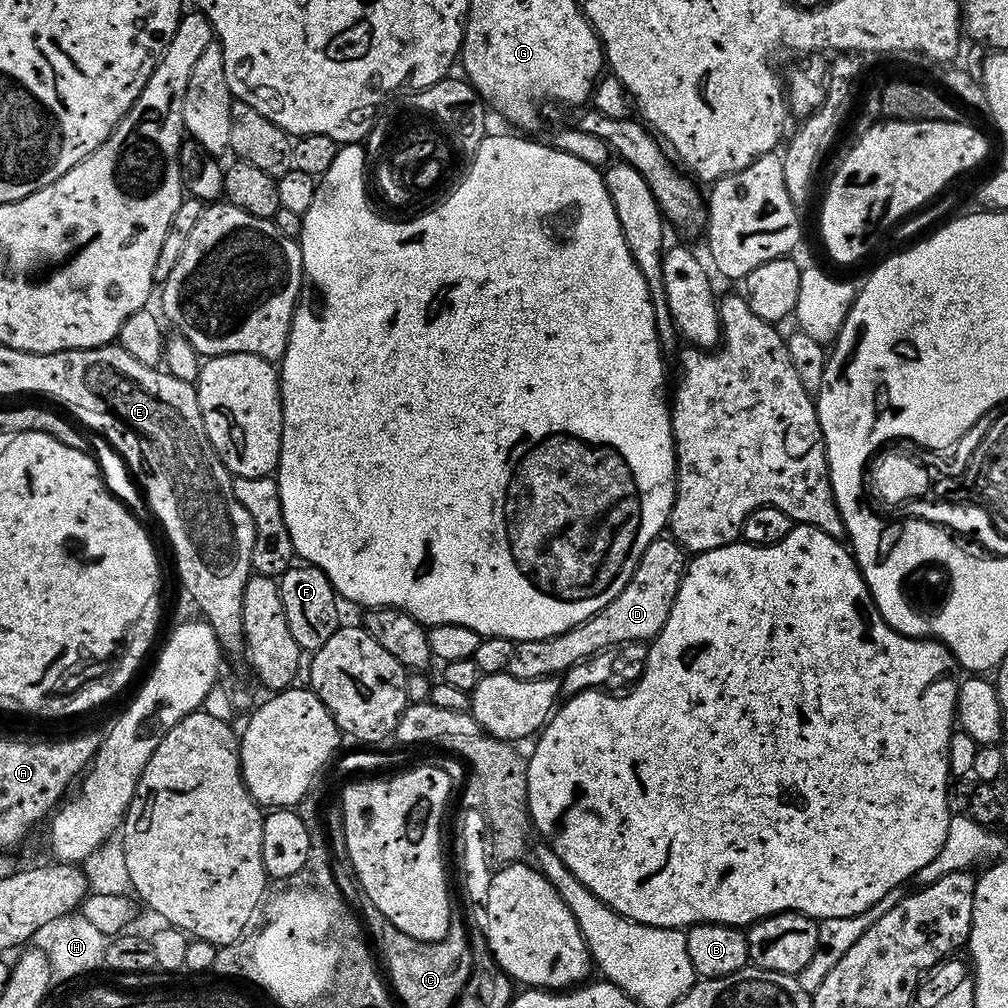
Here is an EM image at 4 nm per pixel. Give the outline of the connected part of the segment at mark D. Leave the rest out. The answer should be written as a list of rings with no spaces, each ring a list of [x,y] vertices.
[[[657,538],[650,542],[630,582],[626,582],[622,594],[618,594],[614,602],[606,602],[606,606],[602,606],[598,614],[562,634],[550,636],[546,640],[521,640],[514,643],[514,654],[510,657],[508,673],[514,678],[527,680],[541,680],[547,676],[559,677],[578,661],[588,660],[594,654],[605,652],[613,646],[629,644],[635,640],[655,640],[662,626],[666,626],[666,618],[670,618],[670,606],[674,606],[678,586],[689,563],[689,553],[685,552],[677,540]]]

